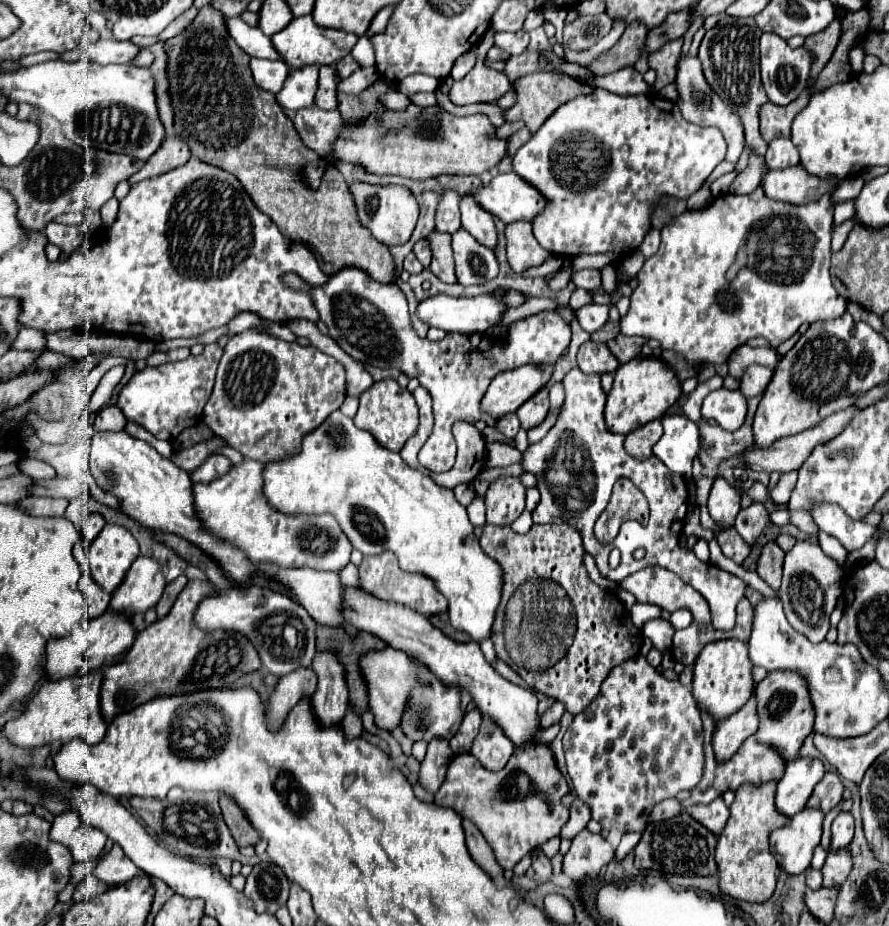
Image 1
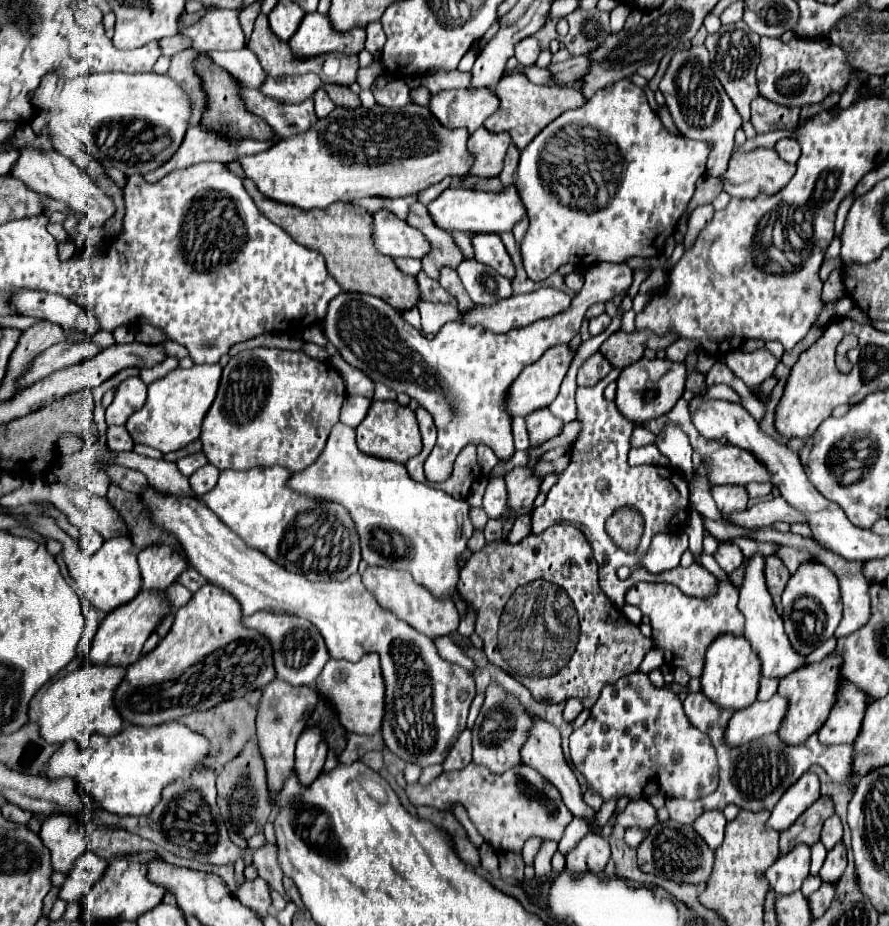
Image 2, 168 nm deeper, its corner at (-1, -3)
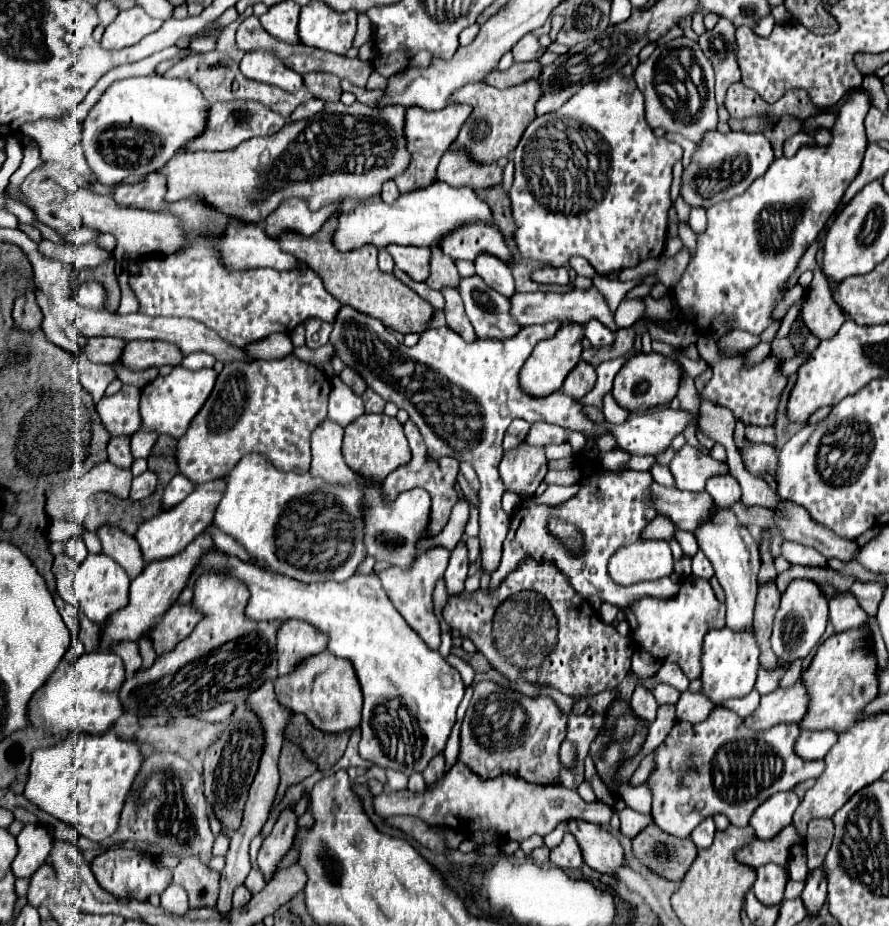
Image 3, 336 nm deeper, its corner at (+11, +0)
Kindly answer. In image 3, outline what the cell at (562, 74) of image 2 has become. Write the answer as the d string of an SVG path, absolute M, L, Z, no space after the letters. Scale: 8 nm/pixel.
M538 60L532 62L520 62L520 64L512 64L512 68L508 70L492 70L484 80L488 84L494 84L496 88L510 88L516 84L522 84L526 80L538 80L542 72L542 66Z

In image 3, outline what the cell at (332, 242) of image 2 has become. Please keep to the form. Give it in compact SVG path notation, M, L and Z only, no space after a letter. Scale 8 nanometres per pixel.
M338 212L332 214L326 224L320 228L320 232L312 236L300 236L292 232L278 234L278 244L282 250L294 254L304 264L312 266L316 270L326 286L326 290L340 300L340 304L350 304L356 310L362 310L378 320L382 320L388 328L400 330L400 332L422 332L424 324L430 320L434 308L430 302L420 298L412 288L408 288L404 282L400 282L394 274L384 274L378 268L378 248L372 244L366 244L358 250L340 252L334 246L334 230L338 228Z

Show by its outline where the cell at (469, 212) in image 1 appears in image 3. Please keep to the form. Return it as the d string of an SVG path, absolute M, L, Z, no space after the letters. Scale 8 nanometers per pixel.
M482 252L476 256L474 266L476 266L476 274L482 276L482 280L490 288L498 290L506 298L510 298L510 294L514 294L514 278L512 278L512 272L508 270L506 262L502 262L500 258L496 258L492 254Z

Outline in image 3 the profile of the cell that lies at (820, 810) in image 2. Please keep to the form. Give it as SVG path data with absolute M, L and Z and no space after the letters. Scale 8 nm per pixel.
M788 824L780 834L776 834L776 838L770 840L754 840L748 846L744 846L738 852L738 860L742 860L744 864L758 868L762 864L774 862L780 866L788 864L788 854L790 854L790 846L794 846L796 842L802 842L796 826Z

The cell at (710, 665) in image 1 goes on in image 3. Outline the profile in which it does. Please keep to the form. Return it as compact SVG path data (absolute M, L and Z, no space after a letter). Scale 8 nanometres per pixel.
M730 628L710 630L704 636L702 646L702 692L714 702L722 704L730 698L742 698L746 696L756 682L756 670L758 670L758 644L754 640L754 634L746 632L734 632Z

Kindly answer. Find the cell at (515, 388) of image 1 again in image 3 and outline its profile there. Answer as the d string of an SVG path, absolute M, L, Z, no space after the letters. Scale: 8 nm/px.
M562 324L560 330L548 338L536 344L534 352L528 356L528 360L524 362L518 378L520 378L520 388L534 396L534 398L544 398L546 394L552 394L556 390L560 390L564 378L568 376L568 372L578 364L580 360L580 352L582 352L582 326L580 324Z

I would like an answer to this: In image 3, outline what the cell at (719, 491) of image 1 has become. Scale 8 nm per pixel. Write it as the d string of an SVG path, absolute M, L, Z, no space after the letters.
M730 474L710 478L706 484L706 492L714 498L718 508L730 508L734 502L740 500L740 486Z

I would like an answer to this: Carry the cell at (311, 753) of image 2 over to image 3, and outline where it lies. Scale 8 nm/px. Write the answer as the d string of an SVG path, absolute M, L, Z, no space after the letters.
M288 804L280 812L280 816L278 816L278 820L276 820L270 836L264 838L262 848L258 852L258 860L256 862L258 862L258 866L260 866L260 870L262 870L262 874L264 874L266 880L272 876L278 860L290 850L296 826L298 826L296 804Z

